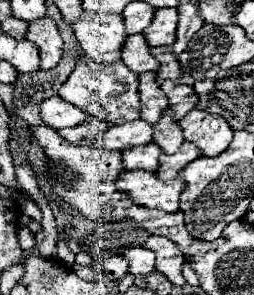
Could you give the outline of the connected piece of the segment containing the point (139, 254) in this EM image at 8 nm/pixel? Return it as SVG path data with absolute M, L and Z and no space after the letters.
M126 248L122 256L128 260L128 274L146 276L154 272L154 252L146 248Z

